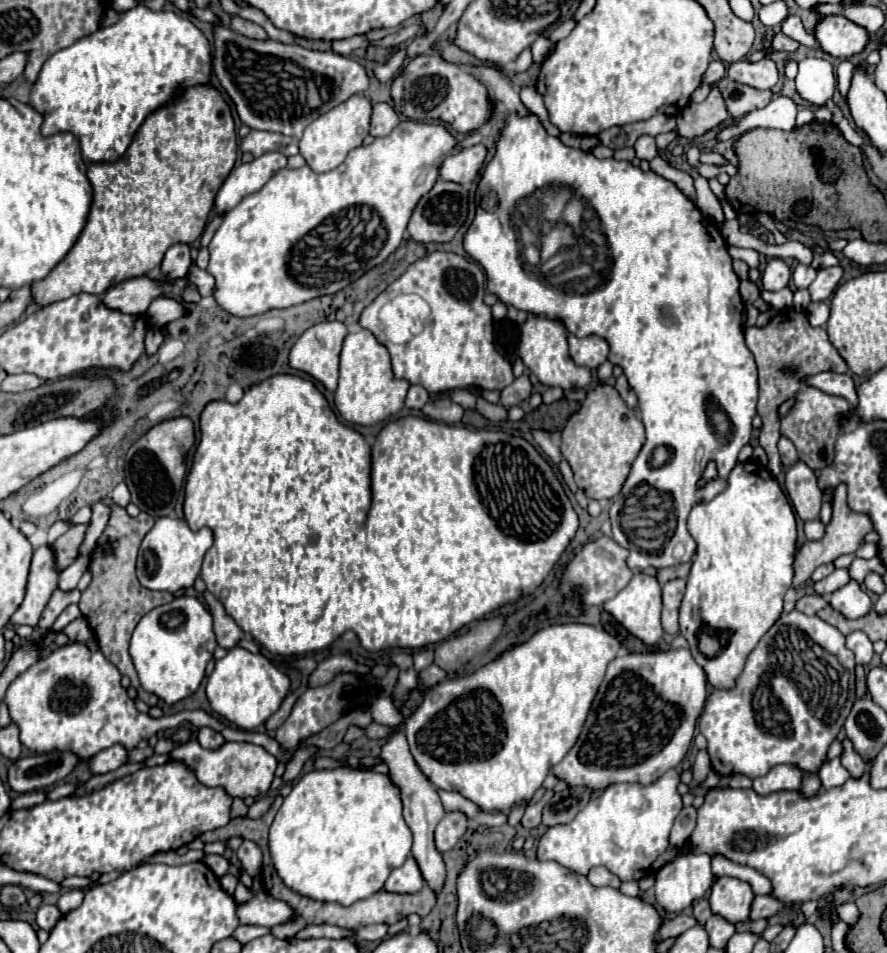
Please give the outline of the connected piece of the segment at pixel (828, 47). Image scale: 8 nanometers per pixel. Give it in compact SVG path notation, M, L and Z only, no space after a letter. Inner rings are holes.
M828 15L818 19L814 25L814 37L824 53L842 59L860 53L870 41L866 29L858 27L842 15Z

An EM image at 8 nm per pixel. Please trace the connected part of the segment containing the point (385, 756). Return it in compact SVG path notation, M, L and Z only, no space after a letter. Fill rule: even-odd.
M396 733L392 735L382 747L380 747L380 755L378 755L390 769L388 777L390 781L398 787L400 791L400 797L402 797L402 805L404 805L404 819L408 823L408 827L412 829L414 833L414 845L412 845L412 857L416 859L420 871L422 871L422 877L426 879L428 887L432 887L436 893L440 893L442 885L444 885L444 859L442 859L442 853L438 853L438 849L434 849L434 829L438 825L438 821L444 817L444 805L440 801L440 795L436 791L436 787L426 779L426 775L418 769L418 765L414 767L414 757L408 749L408 743L406 743L406 737L404 733Z

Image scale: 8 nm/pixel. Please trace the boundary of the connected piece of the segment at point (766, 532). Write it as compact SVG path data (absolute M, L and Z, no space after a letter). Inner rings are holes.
M746 461L734 467L724 493L690 511L688 531L696 539L698 551L680 607L680 635L686 637L694 659L706 669L708 683L714 689L734 689L746 657L782 613L782 597L792 583L792 561L796 551L794 511L768 469L756 461ZM704 633L716 637L722 645L714 657L706 657L698 647L700 635Z

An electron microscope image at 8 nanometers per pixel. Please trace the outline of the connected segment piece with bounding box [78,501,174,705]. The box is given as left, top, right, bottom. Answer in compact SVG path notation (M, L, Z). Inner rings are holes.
M108 501L112 507L112 517L110 523L104 531L104 535L98 541L98 551L94 553L94 563L92 563L92 583L88 585L88 589L82 593L80 599L80 611L86 617L88 625L92 627L98 647L104 653L104 657L108 661L112 661L122 675L128 675L132 681L132 687L136 687L138 697L148 703L148 705L156 705L158 697L154 693L148 693L142 689L138 675L134 671L132 665L132 657L128 653L128 645L130 645L130 637L134 627L138 625L138 621L142 619L142 615L146 615L148 611L152 611L154 607L160 607L164 603L170 603L174 599L172 593L166 591L152 591L152 589L142 589L142 585L138 585L138 577L136 577L136 557L138 557L138 545L142 543L142 537L146 537L146 533L154 527L154 517L150 517L148 513L140 513L138 517L130 517L126 513L126 509L116 507L112 501ZM106 539L114 539L114 551L110 555L102 555L100 547L104 545Z

